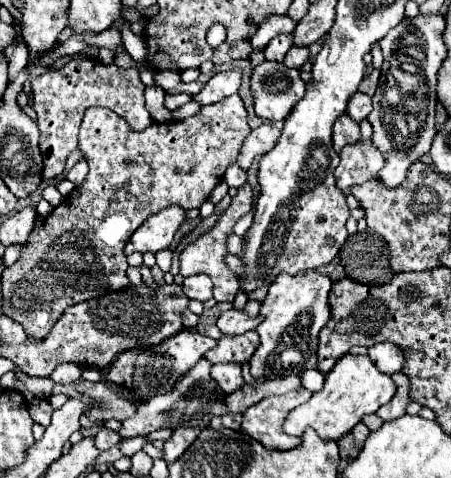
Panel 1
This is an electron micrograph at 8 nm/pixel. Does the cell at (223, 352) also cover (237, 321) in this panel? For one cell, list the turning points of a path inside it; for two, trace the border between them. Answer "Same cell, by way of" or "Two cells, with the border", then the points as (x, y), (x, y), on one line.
Two cells, with the border (224, 335), (238, 336), (241, 334), (245, 334), (245, 332), (256, 330)

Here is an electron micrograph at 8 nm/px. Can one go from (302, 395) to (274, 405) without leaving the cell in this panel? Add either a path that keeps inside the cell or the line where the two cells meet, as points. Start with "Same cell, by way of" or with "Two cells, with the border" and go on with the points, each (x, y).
Same cell, by way of (288, 401)

